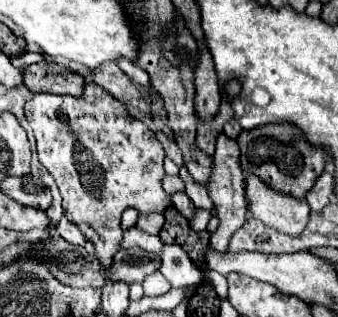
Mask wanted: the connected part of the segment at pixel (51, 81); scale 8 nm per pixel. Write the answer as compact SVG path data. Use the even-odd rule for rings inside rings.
M39 62L25 68L25 86L31 92L81 96L85 88L85 80L81 74L67 70L67 66L63 64Z

